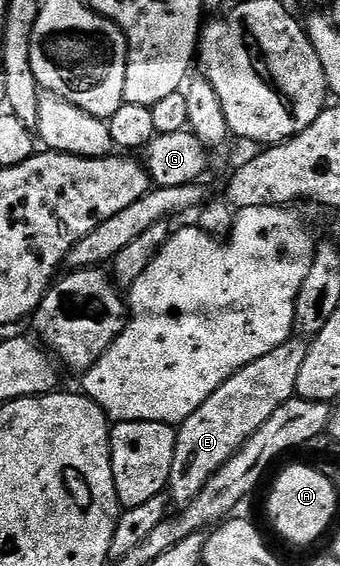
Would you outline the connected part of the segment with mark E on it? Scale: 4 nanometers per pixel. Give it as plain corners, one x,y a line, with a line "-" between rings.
290,339
275,347
275,351
267,351
263,359
255,359
255,363
247,363
247,367
233,373
227,383
220,385
186,421
181,422
167,490
176,504
178,501
178,506
184,507
193,501
206,483
244,447
247,439
251,439
283,403
295,396
299,371
308,350
308,340

